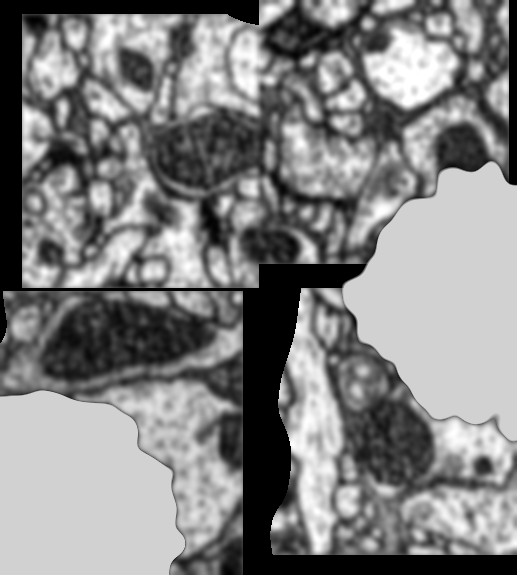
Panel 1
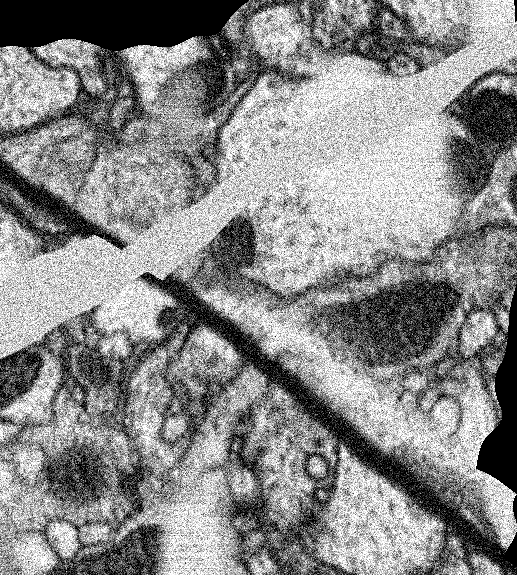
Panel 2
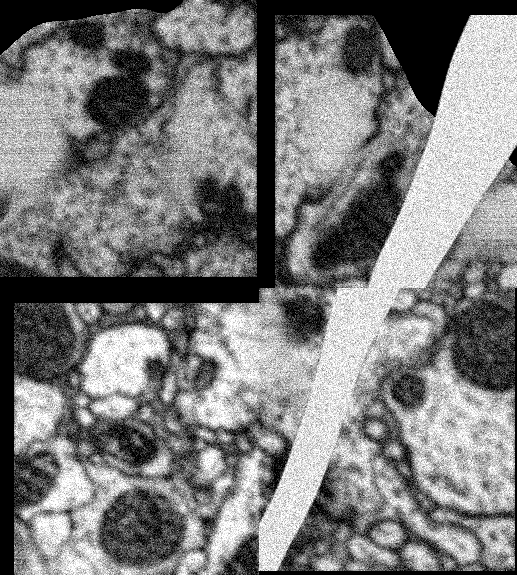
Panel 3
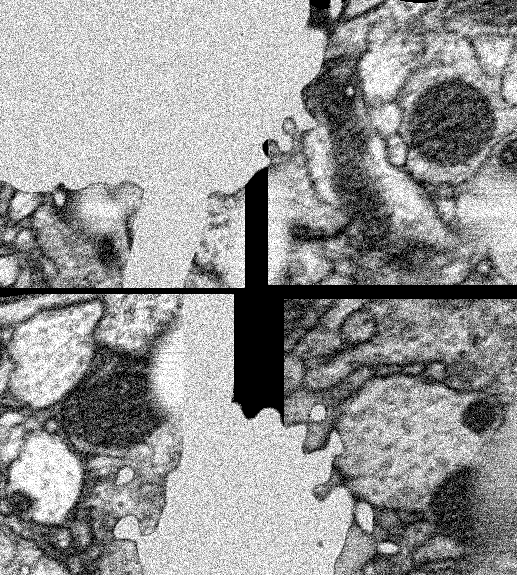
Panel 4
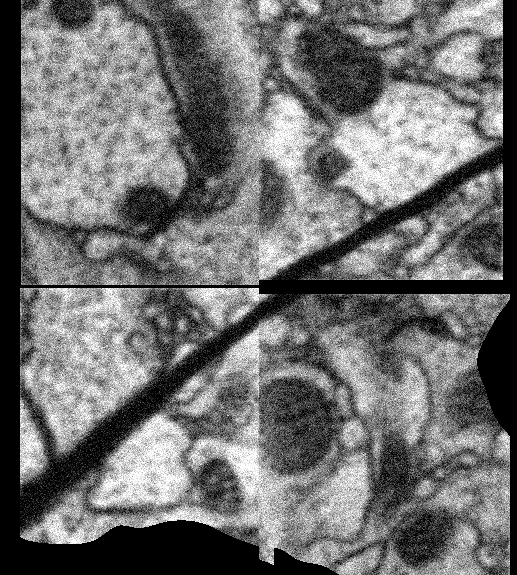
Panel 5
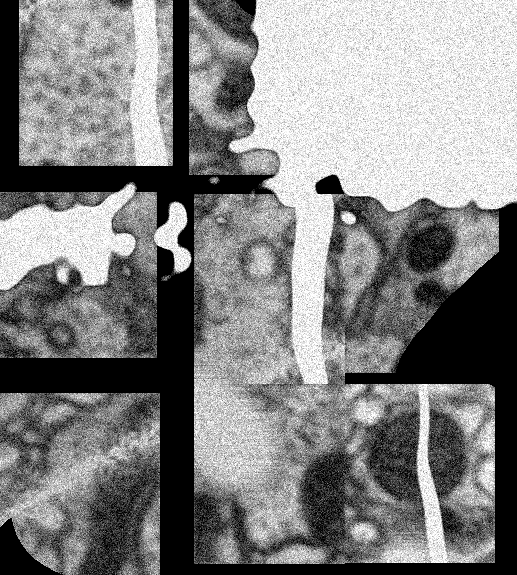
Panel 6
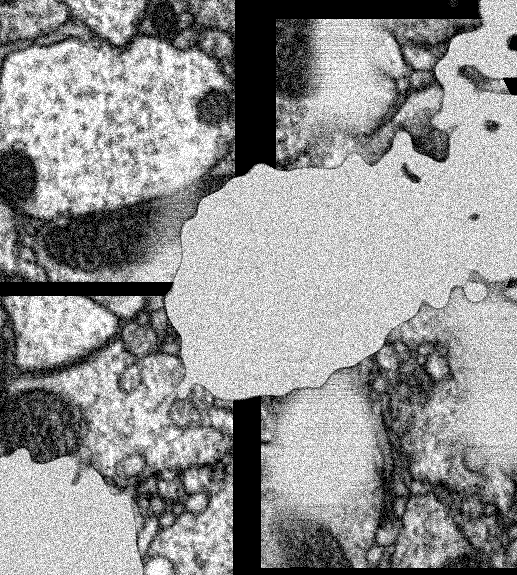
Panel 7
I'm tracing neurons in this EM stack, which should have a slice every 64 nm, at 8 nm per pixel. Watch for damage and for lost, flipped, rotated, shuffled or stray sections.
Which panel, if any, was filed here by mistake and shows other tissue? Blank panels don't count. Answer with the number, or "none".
none

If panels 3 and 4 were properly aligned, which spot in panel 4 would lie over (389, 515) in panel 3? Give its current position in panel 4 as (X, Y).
(379, 335)

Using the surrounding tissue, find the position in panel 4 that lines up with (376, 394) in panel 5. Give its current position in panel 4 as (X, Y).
(363, 161)

